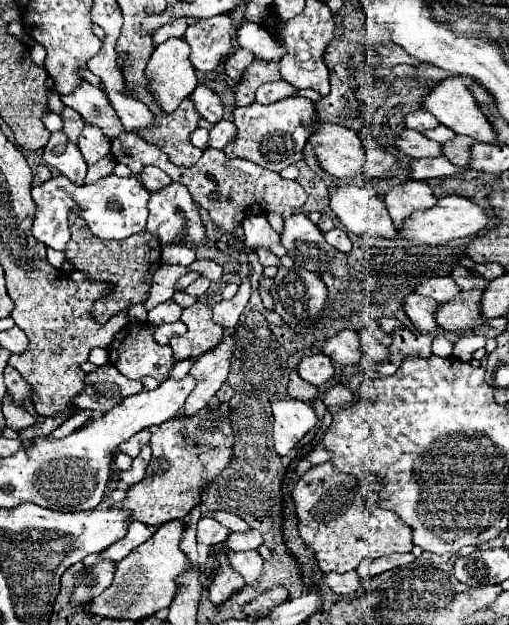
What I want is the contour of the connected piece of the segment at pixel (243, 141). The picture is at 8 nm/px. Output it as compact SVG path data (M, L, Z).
M291 96L265 106L253 102L249 106L237 108L233 116L235 116L233 122L237 126L237 138L223 148L227 158L251 160L267 170L281 172L283 168L301 160L301 150L307 144L307 136L309 136L309 128L305 126L305 122L315 120L315 104L307 98Z

